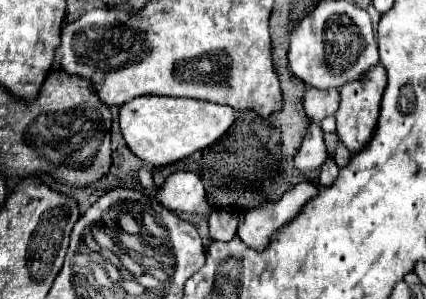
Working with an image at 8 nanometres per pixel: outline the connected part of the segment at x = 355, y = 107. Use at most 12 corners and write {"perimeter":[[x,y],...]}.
{"perimeter":[[385,68],[341,86],[337,136],[355,154],[373,136]]}

